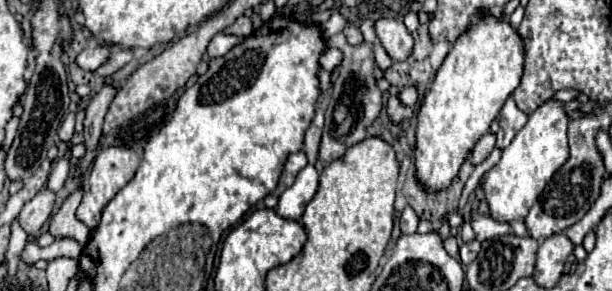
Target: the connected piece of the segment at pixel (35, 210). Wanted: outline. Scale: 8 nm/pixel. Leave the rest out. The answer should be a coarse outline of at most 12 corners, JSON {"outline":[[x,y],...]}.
{"outline":[[42,189],[20,211],[20,225],[38,235],[56,195]]}

